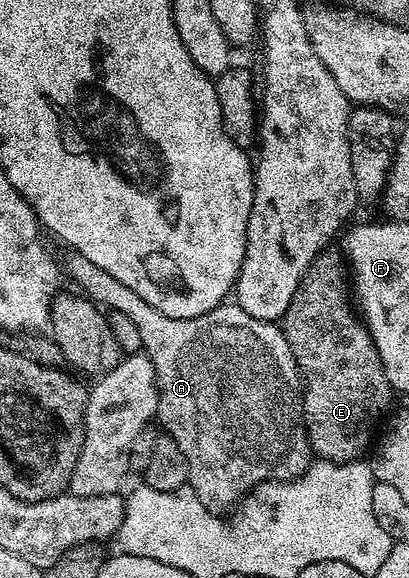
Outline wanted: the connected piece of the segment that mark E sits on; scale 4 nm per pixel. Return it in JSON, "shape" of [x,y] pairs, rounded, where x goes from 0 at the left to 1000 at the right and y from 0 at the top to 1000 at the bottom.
{"shape":[[[778,443],[758,458],[721,503],[721,517],[711,517],[711,531],[702,531],[692,567],[736,637],[756,772],[787,798],[880,798],[914,768],[917,744],[934,727],[932,713],[951,701],[956,675],[917,593],[858,526],[846,481],[834,481],[822,448],[795,443]]]}

